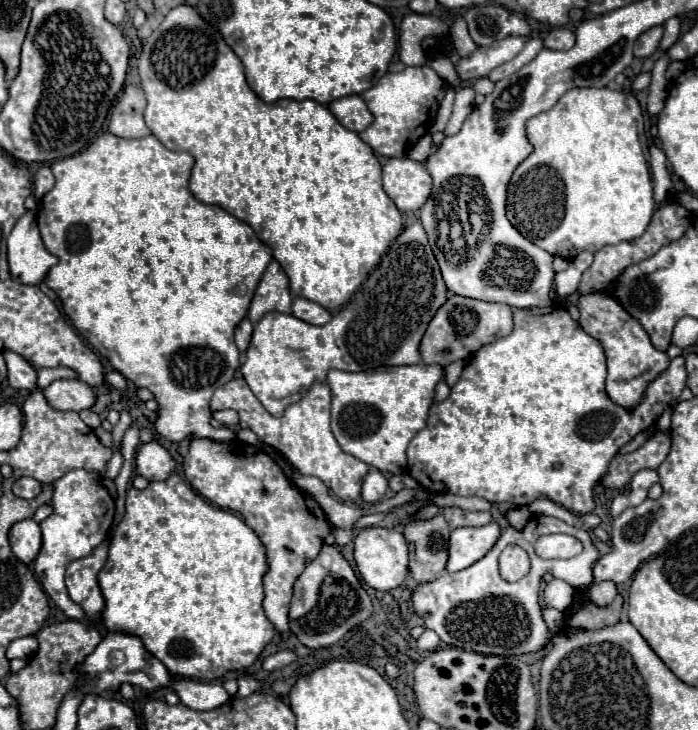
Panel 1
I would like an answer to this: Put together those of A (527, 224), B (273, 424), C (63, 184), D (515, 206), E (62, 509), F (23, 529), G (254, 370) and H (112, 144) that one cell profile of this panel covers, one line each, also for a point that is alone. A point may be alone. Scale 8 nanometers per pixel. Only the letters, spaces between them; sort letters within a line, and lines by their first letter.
A D
B
C H
E
F
G

